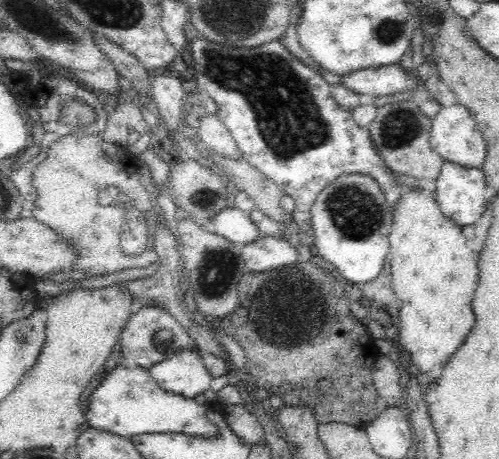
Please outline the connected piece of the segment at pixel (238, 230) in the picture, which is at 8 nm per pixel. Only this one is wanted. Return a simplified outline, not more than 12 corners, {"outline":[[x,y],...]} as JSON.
{"outline":[[234,205],[208,227],[240,248],[262,237],[250,214]]}

